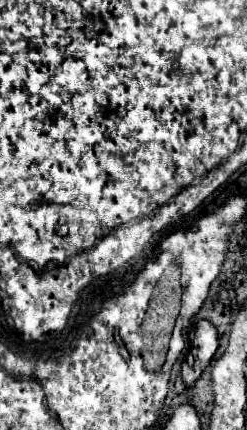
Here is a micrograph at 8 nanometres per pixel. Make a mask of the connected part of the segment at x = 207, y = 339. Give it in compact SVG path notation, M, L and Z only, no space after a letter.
M207 320L197 322L195 338L191 342L191 356L195 358L195 362L189 370L187 370L187 364L185 364L185 370L183 370L183 382L187 386L193 386L199 380L201 372L209 366L213 354L217 352L217 346L219 346L219 342L217 342L215 328Z

